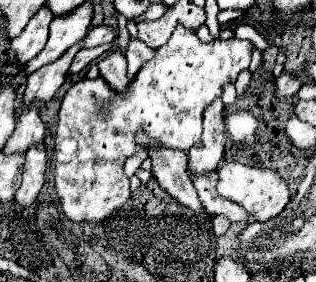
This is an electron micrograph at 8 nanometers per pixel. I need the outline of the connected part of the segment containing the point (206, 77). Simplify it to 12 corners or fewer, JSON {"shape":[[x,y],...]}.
{"shape":[[176,28],[124,96],[64,96],[56,192],[76,222],[130,198],[134,134],[200,144],[204,108],[252,42]]}

